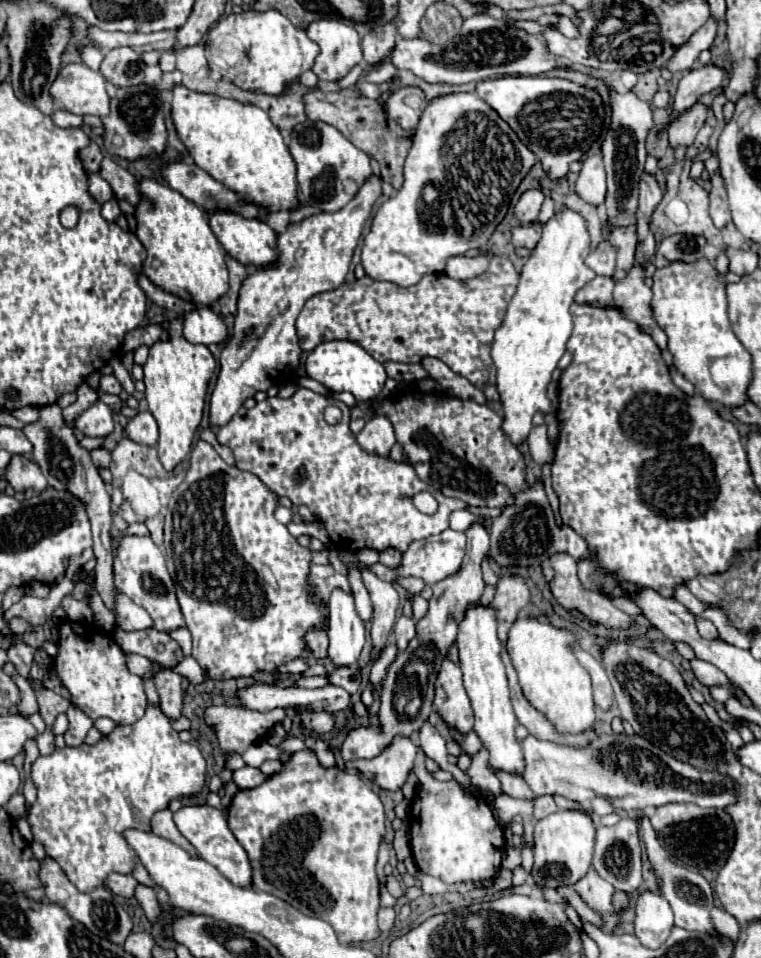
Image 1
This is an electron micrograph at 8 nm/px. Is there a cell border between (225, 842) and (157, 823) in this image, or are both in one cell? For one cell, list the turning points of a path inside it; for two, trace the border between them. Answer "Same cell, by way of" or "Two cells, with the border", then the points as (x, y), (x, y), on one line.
Two cells, with the border (173, 814), (178, 830), (194, 846), (199, 857)

